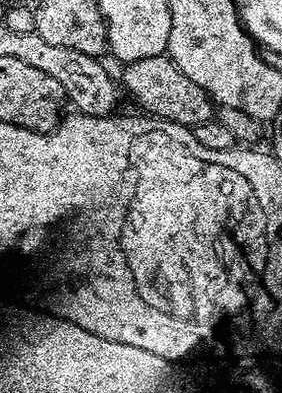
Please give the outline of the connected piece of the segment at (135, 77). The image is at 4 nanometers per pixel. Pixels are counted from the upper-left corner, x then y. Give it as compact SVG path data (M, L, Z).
M167 54L142 58L140 61L127 64L122 70L122 83L125 87L123 90L134 97L141 110L155 118L169 119L172 123L191 128L213 120L216 113L213 100L201 86L195 85L190 77L186 77Z

